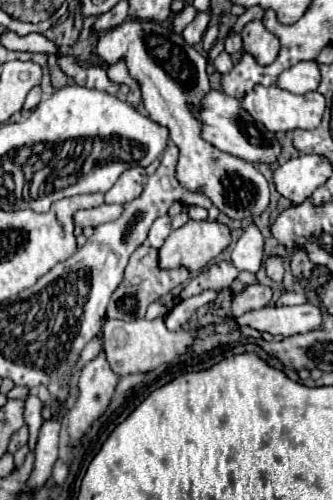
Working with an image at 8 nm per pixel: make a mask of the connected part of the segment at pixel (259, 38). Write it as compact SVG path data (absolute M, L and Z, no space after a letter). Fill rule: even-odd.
M251 20L245 24L243 32L243 50L249 52L259 64L271 64L279 54L279 40L265 30L261 20Z

